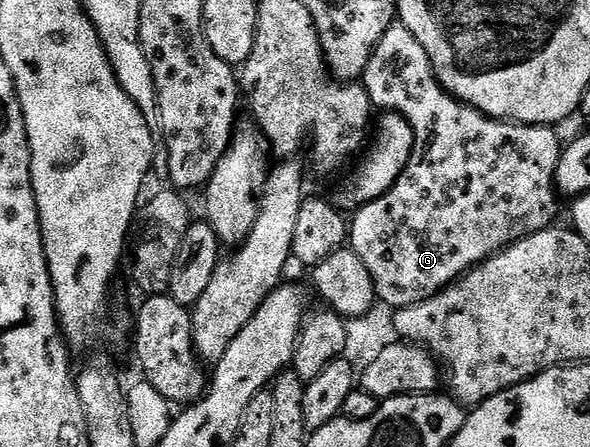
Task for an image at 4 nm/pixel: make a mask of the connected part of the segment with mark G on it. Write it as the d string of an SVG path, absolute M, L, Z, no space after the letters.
M392 24L387 27L379 37L379 41L371 47L371 55L361 75L361 85L367 89L371 98L372 107L387 106L388 111L401 114L407 120L409 127L411 155L407 157L407 163L397 176L389 189L380 198L374 198L364 206L354 211L355 219L352 217L349 222L349 246L355 254L369 268L369 276L375 285L375 296L380 303L388 302L391 308L398 308L404 304L410 304L426 295L442 289L456 276L464 273L468 268L480 263L483 259L501 250L504 246L513 242L516 238L522 237L532 228L543 228L552 221L551 213L555 210L555 168L559 162L561 153L561 141L554 134L550 125L535 126L531 122L512 122L491 118L481 113L477 108L468 106L467 103L459 101L435 79L435 71L431 69L431 62L427 58L425 48L402 24Z

